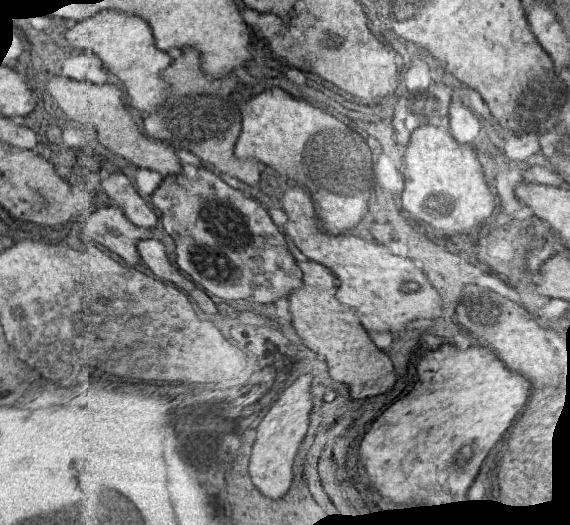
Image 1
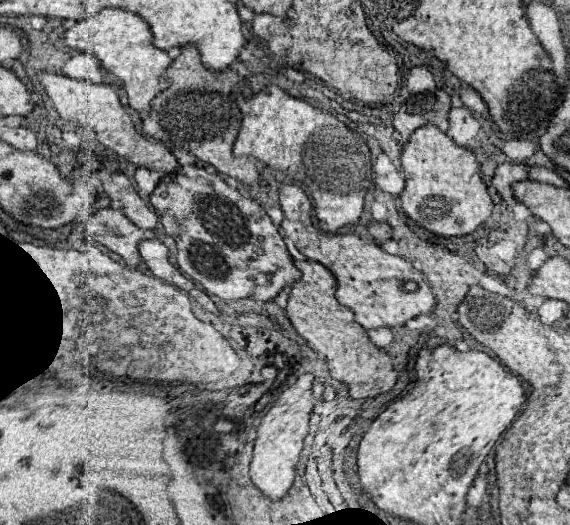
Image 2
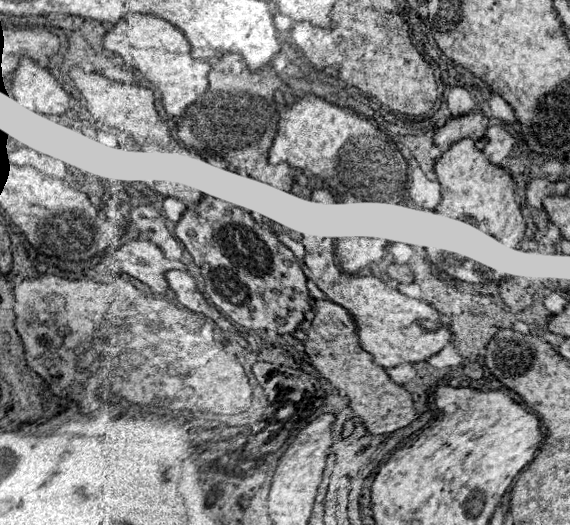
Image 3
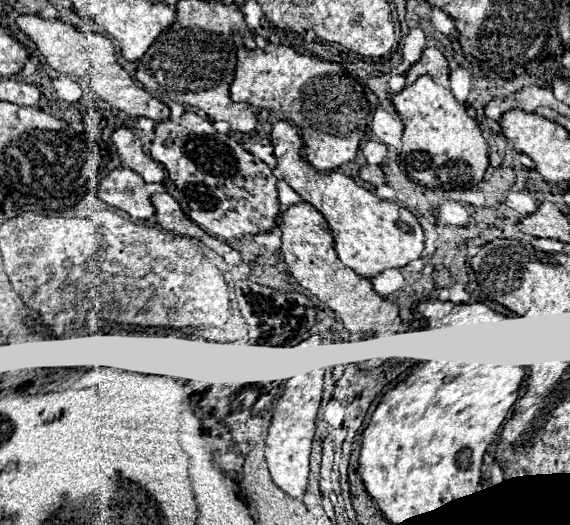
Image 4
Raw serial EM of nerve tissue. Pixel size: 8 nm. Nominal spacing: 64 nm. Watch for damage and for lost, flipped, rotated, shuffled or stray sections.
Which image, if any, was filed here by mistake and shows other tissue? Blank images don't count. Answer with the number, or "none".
none

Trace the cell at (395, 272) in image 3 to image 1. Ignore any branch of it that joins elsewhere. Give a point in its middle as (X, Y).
(385, 233)

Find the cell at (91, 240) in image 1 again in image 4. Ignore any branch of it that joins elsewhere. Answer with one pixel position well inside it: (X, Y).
(121, 188)

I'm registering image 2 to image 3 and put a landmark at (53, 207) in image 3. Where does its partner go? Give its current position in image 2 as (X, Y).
(26, 179)

